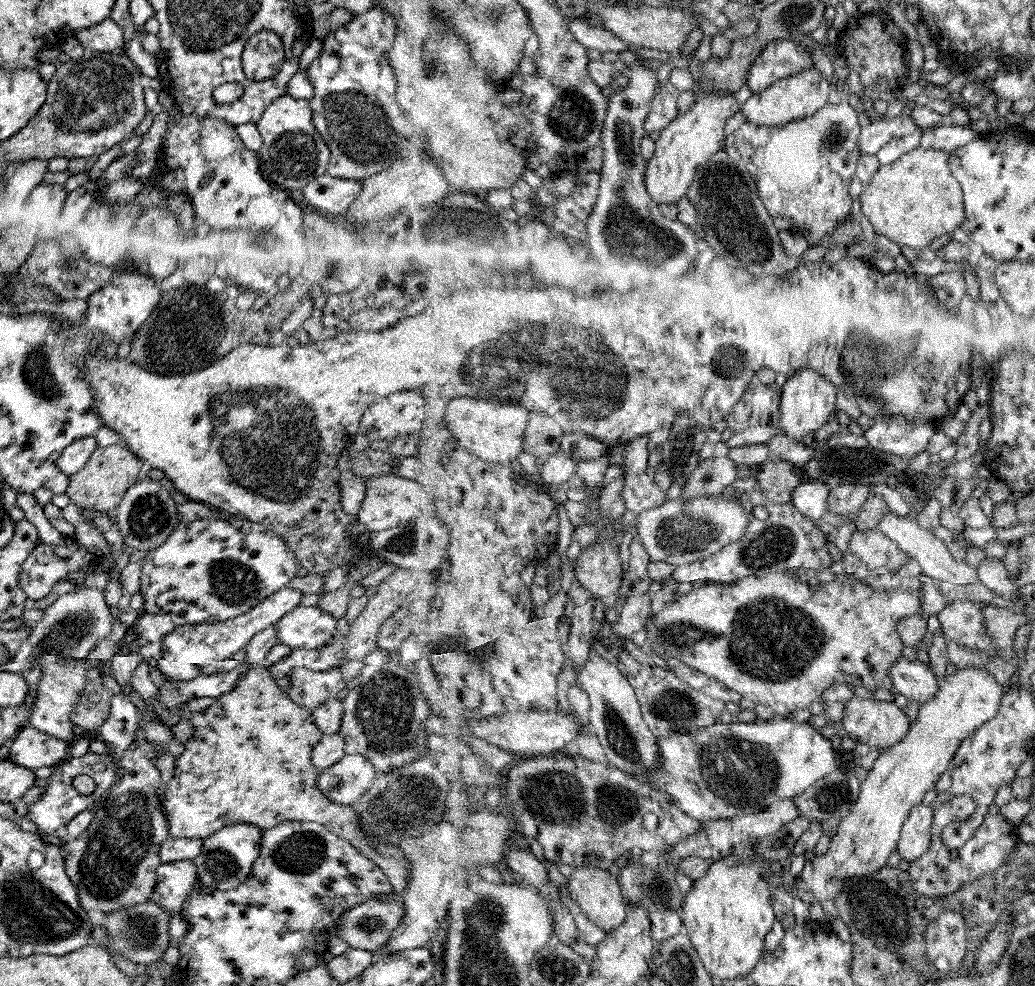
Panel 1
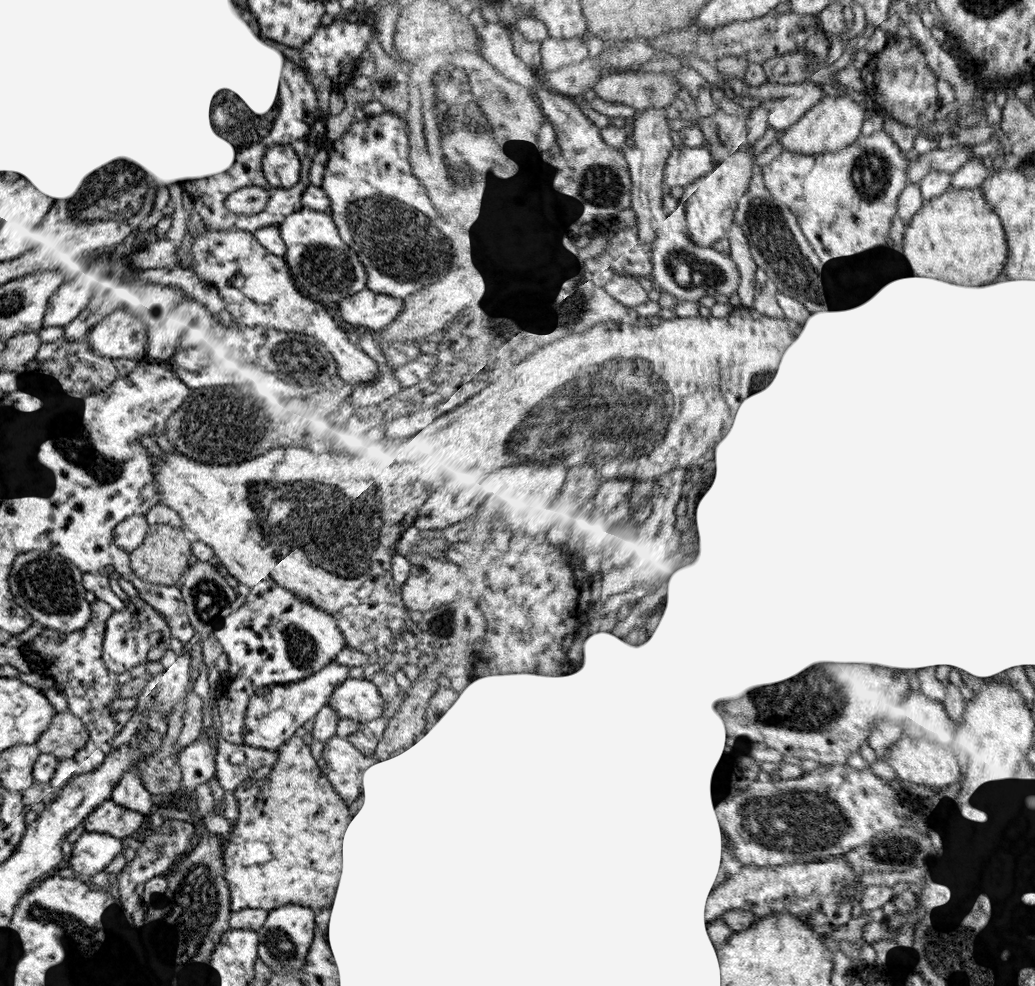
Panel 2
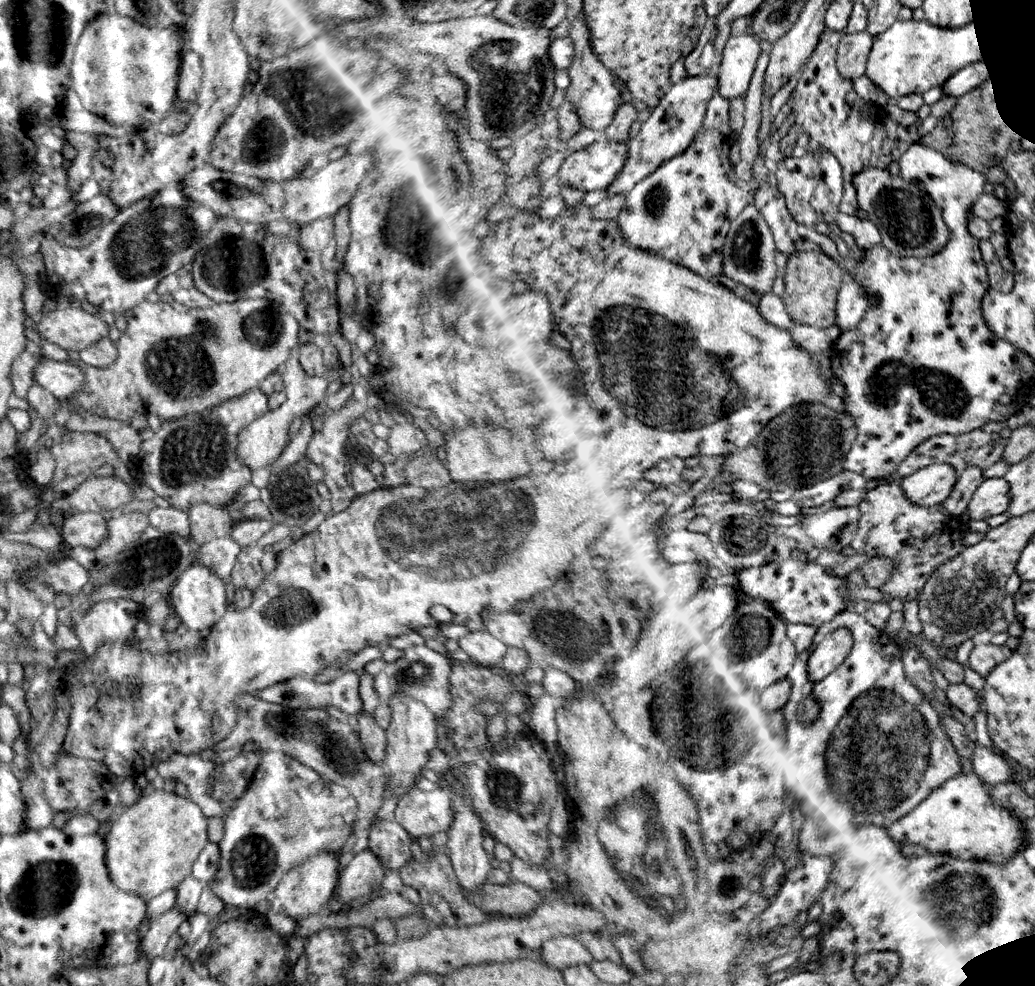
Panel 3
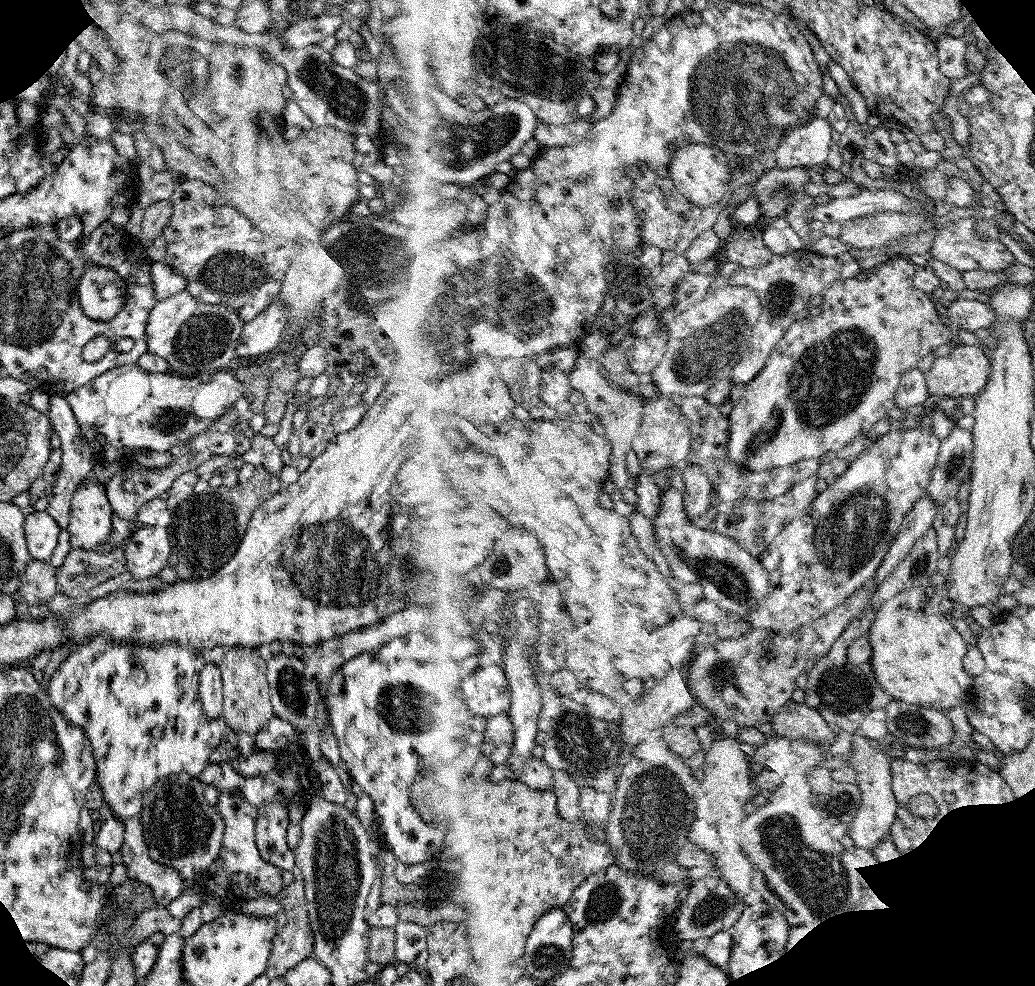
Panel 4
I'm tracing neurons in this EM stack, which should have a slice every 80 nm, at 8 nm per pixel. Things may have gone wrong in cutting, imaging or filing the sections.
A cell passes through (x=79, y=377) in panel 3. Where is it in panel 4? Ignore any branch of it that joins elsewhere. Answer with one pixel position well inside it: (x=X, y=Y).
(x=969, y=314)

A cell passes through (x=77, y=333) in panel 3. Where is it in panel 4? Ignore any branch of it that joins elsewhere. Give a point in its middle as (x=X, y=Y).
(x=968, y=369)

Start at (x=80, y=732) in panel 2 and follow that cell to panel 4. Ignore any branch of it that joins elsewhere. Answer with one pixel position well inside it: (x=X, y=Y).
(x=293, y=944)

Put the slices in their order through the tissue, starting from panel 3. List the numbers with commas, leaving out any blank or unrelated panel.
3, 2, 1, 4

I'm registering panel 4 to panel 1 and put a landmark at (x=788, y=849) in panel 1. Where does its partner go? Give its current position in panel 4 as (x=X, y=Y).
(x=933, y=562)

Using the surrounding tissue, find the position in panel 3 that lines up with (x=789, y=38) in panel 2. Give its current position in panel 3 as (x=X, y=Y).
(x=355, y=969)

